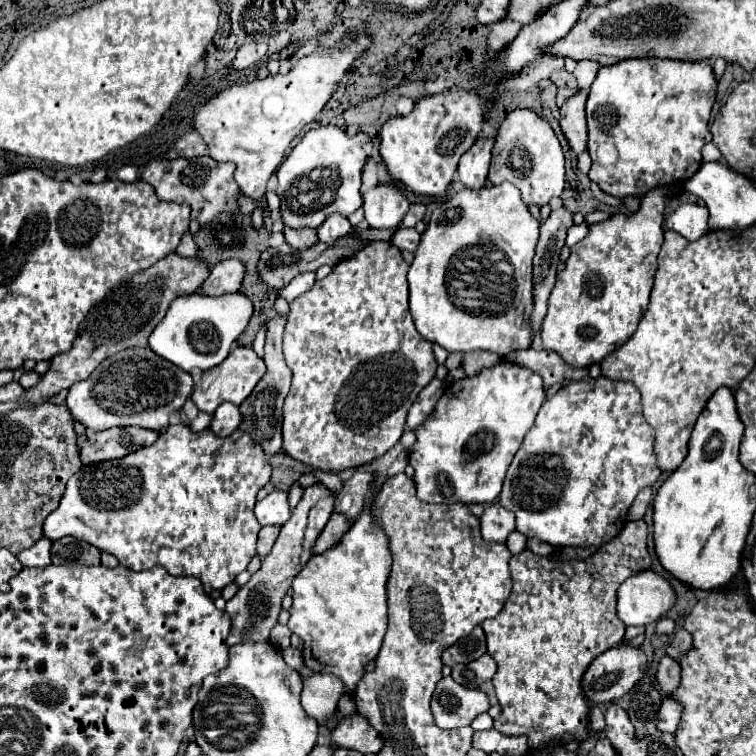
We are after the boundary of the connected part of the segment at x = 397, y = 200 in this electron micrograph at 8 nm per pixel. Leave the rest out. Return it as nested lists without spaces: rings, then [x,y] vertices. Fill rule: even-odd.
[[[377,185],[363,193],[365,221],[373,229],[395,229],[409,211],[409,201],[399,185]]]

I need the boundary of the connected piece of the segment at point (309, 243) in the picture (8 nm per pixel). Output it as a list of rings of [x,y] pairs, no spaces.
[[[285,227],[285,241],[293,247],[293,249],[297,249],[297,251],[303,251],[305,247],[313,247],[313,243],[317,243],[319,239],[317,239],[317,231],[315,229],[289,229],[289,227]]]

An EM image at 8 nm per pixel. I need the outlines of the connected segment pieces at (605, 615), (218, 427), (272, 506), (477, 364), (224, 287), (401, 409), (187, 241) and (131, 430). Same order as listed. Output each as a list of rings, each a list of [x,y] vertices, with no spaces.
[[[643,519],[627,521],[613,543],[597,549],[587,559],[553,563],[549,557],[539,557],[525,549],[511,557],[509,569],[513,581],[511,595],[501,613],[483,621],[481,625],[487,637],[487,653],[497,661],[499,667],[493,677],[495,693],[501,705],[501,715],[495,721],[495,729],[505,735],[525,735],[529,739],[529,749],[555,743],[565,735],[585,741],[591,735],[589,711],[593,703],[589,703],[581,691],[581,677],[597,655],[623,641],[625,625],[617,619],[617,587],[631,575],[651,569],[647,525]]]
[[[221,403],[213,413],[213,421],[209,429],[219,437],[227,437],[239,427],[239,423],[241,423],[239,407],[233,403]]]
[[[271,491],[265,499],[255,503],[255,517],[261,525],[283,525],[291,515],[287,493],[285,491]]]
[[[473,351],[473,353],[465,353],[461,367],[465,369],[467,377],[473,377],[473,375],[477,375],[479,371],[497,365],[499,361],[501,361],[501,357],[499,357],[499,355],[493,355],[493,353],[489,353],[489,351]]]
[[[227,259],[211,269],[209,277],[201,285],[201,293],[209,297],[229,295],[231,291],[239,291],[241,281],[243,281],[243,263],[237,259]]]
[[[383,241],[369,243],[361,251],[357,251],[357,255],[337,263],[333,271],[325,279],[315,281],[315,285],[307,293],[291,301],[289,305],[291,313],[287,315],[287,325],[285,325],[285,335],[283,335],[283,353],[285,353],[285,361],[289,369],[293,371],[293,383],[291,383],[291,391],[285,397],[285,405],[283,405],[283,451],[289,453],[293,459],[309,467],[315,467],[319,471],[339,473],[339,471],[357,469],[365,463],[371,463],[373,459],[387,453],[403,435],[405,419],[409,413],[409,407],[413,405],[413,399],[417,399],[419,391],[425,385],[429,385],[437,369],[437,361],[433,357],[433,343],[417,335],[417,329],[413,327],[413,317],[409,315],[409,289],[407,289],[407,279],[405,279],[407,271],[409,271],[409,263],[403,259],[397,247],[383,243]]]
[[[185,233],[185,237],[181,239],[179,247],[177,247],[177,253],[181,257],[191,257],[191,259],[197,259],[197,247],[195,247],[195,241],[189,233]]]
[[[115,427],[101,433],[95,433],[83,447],[81,447],[81,461],[83,463],[99,463],[107,459],[125,457],[133,451],[149,447],[157,441],[159,433],[143,427]]]

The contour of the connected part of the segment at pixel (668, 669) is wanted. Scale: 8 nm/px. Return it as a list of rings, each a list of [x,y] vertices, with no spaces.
[[[665,655],[659,661],[657,683],[659,683],[659,687],[661,687],[661,691],[665,695],[671,695],[679,687],[679,683],[681,683],[681,665],[677,661],[673,661],[669,655]]]

